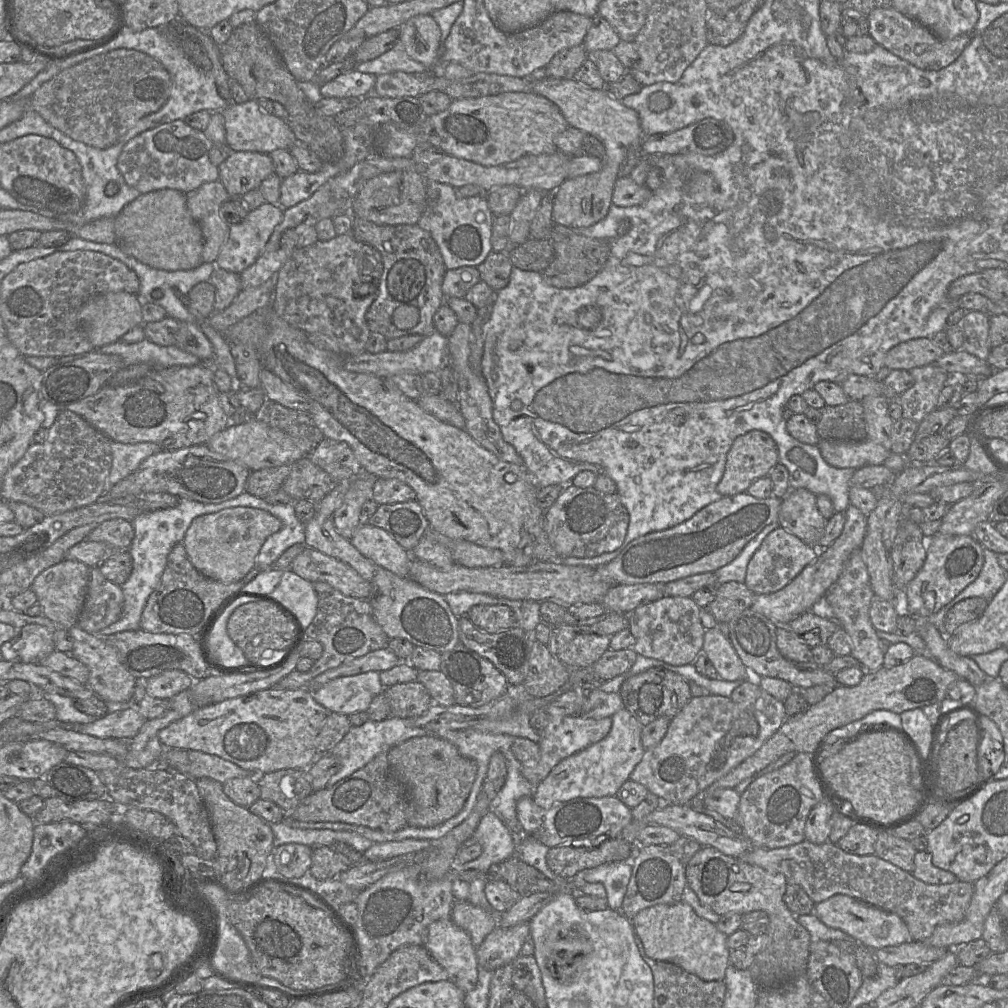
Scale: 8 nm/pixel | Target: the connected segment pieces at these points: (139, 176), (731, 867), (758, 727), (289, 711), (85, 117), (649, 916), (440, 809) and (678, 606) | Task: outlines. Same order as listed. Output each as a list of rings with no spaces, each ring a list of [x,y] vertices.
[[[174,120],[146,130],[123,148],[117,167],[126,183],[141,193],[170,188],[191,192],[202,184],[219,180],[219,170],[209,158],[213,143],[204,131],[192,128],[184,120]]]
[[[702,846],[686,867],[687,885],[696,893],[701,904],[722,916],[727,913],[746,913],[763,910],[769,918],[768,945],[755,956],[749,968],[757,988],[772,988],[805,974],[810,956],[809,932],[797,921],[783,897],[786,877],[770,873],[740,858],[727,856],[719,850]]]
[[[763,690],[754,704],[747,709],[739,709],[731,697],[718,694],[692,697],[671,719],[668,731],[660,743],[645,751],[629,780],[644,785],[650,793],[657,795],[663,804],[689,805],[716,780],[753,755],[780,728],[786,718],[784,702]]]
[[[272,687],[250,695],[197,707],[189,715],[160,730],[158,738],[166,749],[181,748],[213,754],[250,771],[257,778],[257,775],[282,769],[308,769],[318,757],[316,739],[329,713],[313,698],[312,692],[308,689]]]
[[[119,48],[62,70],[29,98],[30,108],[54,128],[95,148],[114,145],[141,118],[158,111],[171,93],[171,77],[151,56]]]
[[[686,902],[645,908],[634,916],[632,926],[651,959],[675,964],[704,981],[725,979],[731,952],[727,946],[727,936],[715,924],[699,917]]]
[[[437,735],[413,737],[388,751],[390,773],[408,791],[407,826],[431,828],[456,816],[464,807],[474,781],[478,767],[475,761],[462,756],[456,746]]]
[[[663,596],[625,615],[629,621],[629,629],[635,637],[632,648],[639,655],[678,666],[694,663],[703,652],[705,615],[692,597]]]

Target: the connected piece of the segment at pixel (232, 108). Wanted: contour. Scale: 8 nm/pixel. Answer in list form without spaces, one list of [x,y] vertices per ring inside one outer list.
[[[250,98],[244,103],[231,103],[222,111],[226,131],[226,143],[233,151],[254,151],[270,154],[277,149],[288,149],[297,143],[296,136],[286,120],[274,113],[263,111],[257,100]]]

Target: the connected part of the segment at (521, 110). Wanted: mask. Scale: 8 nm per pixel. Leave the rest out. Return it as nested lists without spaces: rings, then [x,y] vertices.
[[[505,92],[452,100],[446,110],[428,117],[420,143],[483,166],[498,166],[526,155],[555,153],[554,139],[568,127],[560,109],[547,98],[533,92]]]

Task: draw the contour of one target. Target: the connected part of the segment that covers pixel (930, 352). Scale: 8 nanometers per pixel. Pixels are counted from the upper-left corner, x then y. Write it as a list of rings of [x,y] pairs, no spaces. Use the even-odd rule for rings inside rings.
[[[929,338],[911,339],[891,348],[885,357],[885,367],[911,370],[935,363],[946,351]]]

